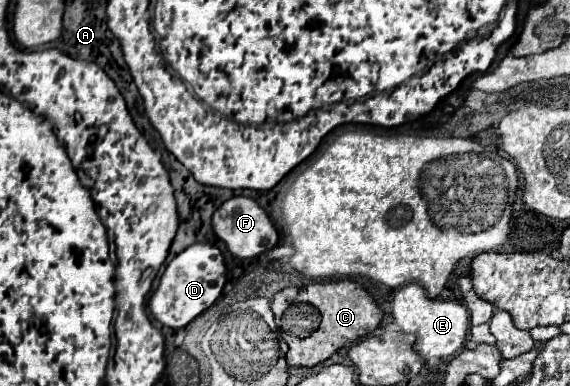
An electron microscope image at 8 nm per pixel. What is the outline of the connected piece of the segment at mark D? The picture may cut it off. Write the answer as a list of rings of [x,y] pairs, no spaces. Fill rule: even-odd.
[[[210,243],[190,245],[168,263],[158,289],[150,297],[150,311],[154,319],[158,319],[162,325],[172,329],[186,327],[202,311],[212,307],[214,301],[220,297],[226,285],[226,273],[228,271],[224,265],[224,257],[216,245]]]

